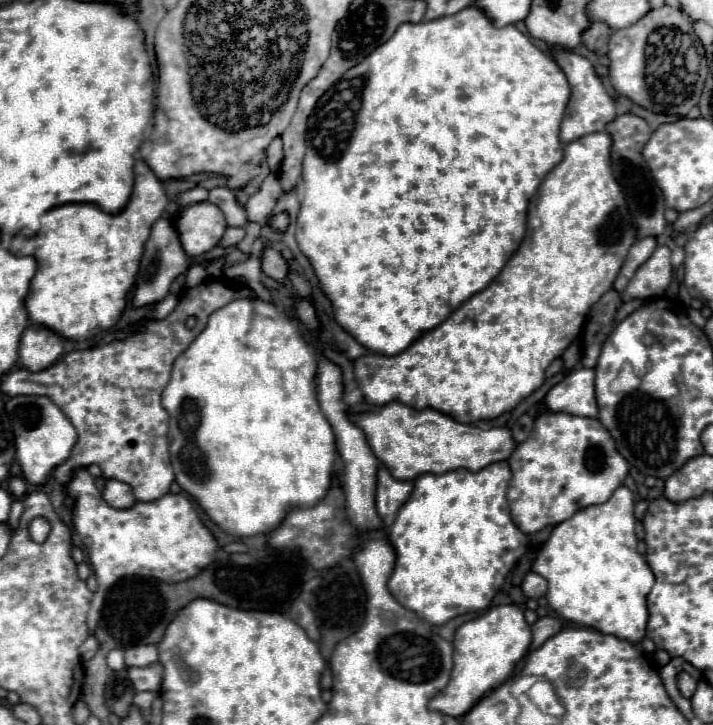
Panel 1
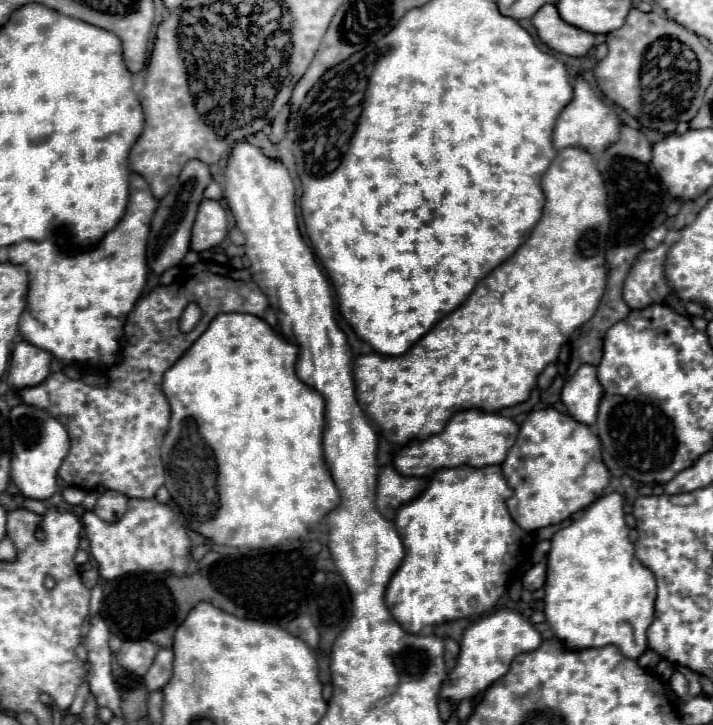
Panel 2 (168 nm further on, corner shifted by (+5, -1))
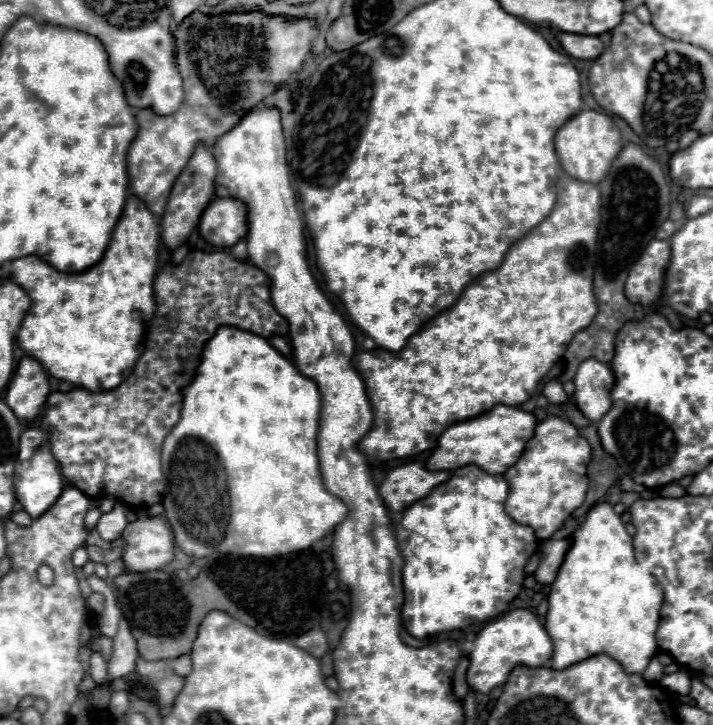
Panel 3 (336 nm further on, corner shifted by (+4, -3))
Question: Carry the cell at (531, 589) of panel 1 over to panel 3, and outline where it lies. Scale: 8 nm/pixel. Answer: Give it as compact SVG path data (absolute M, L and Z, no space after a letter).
M548 539L542 545L542 559L536 569L536 581L538 583L552 583L560 565L562 557L566 555L566 549L570 547L570 539Z

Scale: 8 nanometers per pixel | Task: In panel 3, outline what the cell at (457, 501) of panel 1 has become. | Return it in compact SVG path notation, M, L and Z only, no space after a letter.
M466 465L452 475L448 483L432 491L426 499L408 507L396 525L396 541L404 557L404 609L402 623L416 639L446 631L464 629L474 621L490 621L504 613L523 588L524 567L541 541L528 525L510 519L504 511L508 485L502 475L490 475L476 465Z

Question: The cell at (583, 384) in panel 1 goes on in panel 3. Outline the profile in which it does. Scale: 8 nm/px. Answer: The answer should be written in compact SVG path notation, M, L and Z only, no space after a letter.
M586 359L574 377L576 393L574 403L582 411L582 415L594 423L598 423L610 409L612 399L608 387L616 381L610 365L600 363L596 359Z

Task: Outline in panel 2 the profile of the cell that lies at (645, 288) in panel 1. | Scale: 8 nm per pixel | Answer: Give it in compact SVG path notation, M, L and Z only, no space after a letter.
M661 243L657 249L643 251L637 257L623 285L623 301L631 309L663 303L663 299L667 297L669 283L665 283L665 273L663 273L667 251L669 245Z

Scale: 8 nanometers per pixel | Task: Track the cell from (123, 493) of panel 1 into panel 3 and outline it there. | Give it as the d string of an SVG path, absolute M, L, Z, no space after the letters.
M116 503L116 507L110 513L104 513L100 517L96 531L100 533L100 537L104 541L116 541L116 539L122 537L126 525L128 525L128 521L126 521L126 507L122 503Z

